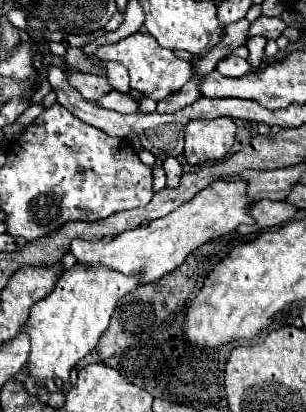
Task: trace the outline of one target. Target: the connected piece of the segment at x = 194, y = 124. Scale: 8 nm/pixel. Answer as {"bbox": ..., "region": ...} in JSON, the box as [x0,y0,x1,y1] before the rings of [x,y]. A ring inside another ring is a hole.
{"bbox":[184,118,236,164],"region":[[[232,118],[192,120],[186,126],[184,156],[188,164],[204,164],[208,160],[222,160],[228,156],[234,144],[236,124]]]}

